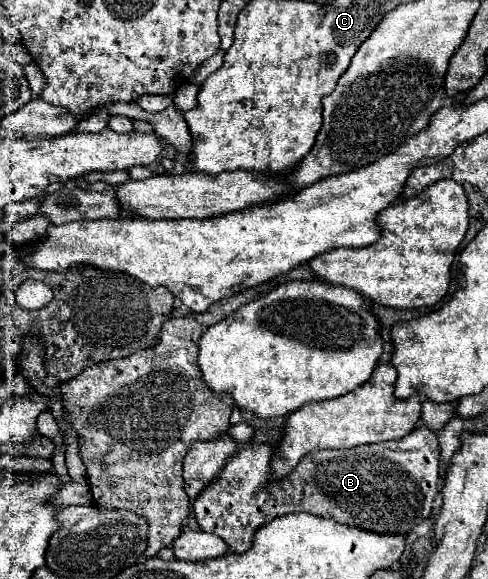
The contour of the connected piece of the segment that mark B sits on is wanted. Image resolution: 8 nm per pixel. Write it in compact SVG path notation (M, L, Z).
M427 426L415 428L401 440L377 442L355 446L349 450L317 450L307 456L295 466L295 470L283 478L271 480L265 486L265 466L271 466L273 444L257 442L239 448L235 456L223 466L217 474L213 484L209 484L199 498L193 502L193 512L199 528L209 534L217 534L225 540L231 552L247 552L255 532L267 524L269 520L289 514L289 512L309 512L323 518L333 518L341 524L365 528L377 534L405 534L419 526L425 518L431 516L431 504L437 498L437 480L439 480L439 444L433 430Z

